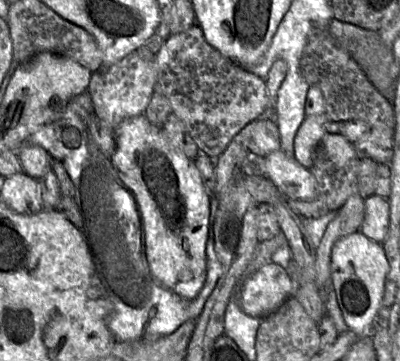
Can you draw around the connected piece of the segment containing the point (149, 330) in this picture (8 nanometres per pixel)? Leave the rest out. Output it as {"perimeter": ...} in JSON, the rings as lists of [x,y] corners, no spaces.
{"perimeter":[[[71,102],[64,114],[36,132],[28,141],[44,148],[60,161],[74,186],[74,200],[83,219],[82,234],[87,244],[96,275],[111,302],[108,328],[117,342],[154,340],[176,331],[184,322],[196,319],[213,291],[222,271],[215,250],[213,222],[217,199],[211,204],[210,230],[206,243],[207,276],[203,288],[194,299],[186,299],[161,285],[155,278],[147,258],[144,231],[135,200],[119,174],[90,136],[88,126]]]}

